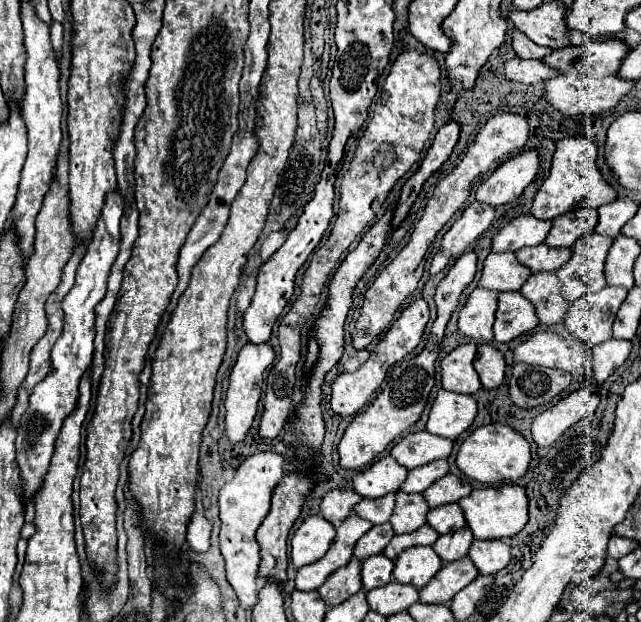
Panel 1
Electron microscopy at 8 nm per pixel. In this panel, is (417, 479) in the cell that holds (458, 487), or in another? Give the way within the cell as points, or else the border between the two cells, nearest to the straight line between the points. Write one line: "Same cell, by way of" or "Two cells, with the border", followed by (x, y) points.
Two cells, with the border (423, 494), (433, 483), (435, 483), (435, 481), (442, 479), (449, 472)

